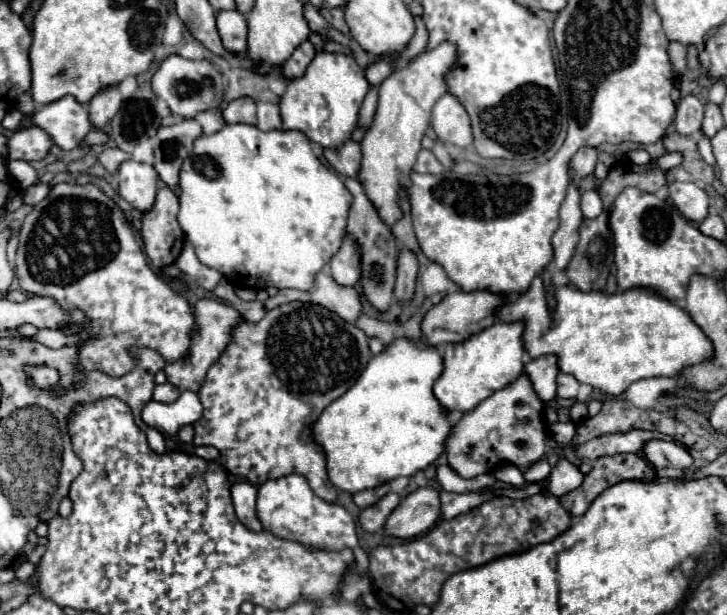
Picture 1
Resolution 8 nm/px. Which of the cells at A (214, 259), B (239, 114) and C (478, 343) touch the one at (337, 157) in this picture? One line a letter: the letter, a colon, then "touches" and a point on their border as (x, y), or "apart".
A: touches (335, 171)
B: apart
C: apart

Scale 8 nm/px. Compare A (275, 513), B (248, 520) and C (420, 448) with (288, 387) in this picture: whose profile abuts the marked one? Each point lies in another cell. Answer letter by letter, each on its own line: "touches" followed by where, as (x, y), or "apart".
A: touches (306, 482)
B: touches (250, 483)
C: touches (318, 417)

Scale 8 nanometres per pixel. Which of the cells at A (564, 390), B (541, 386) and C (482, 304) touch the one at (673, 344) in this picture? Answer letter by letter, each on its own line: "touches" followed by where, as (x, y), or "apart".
A: touches (572, 376)
B: touches (548, 354)
C: touches (495, 309)

